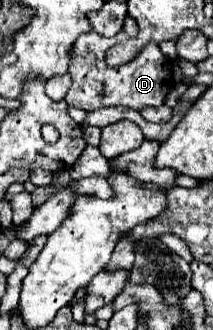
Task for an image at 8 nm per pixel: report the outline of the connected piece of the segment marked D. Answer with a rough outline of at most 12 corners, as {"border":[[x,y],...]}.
{"border":[[124,30],[74,42],[70,106],[94,112],[164,104],[170,60],[156,44],[112,68],[104,56]]}

